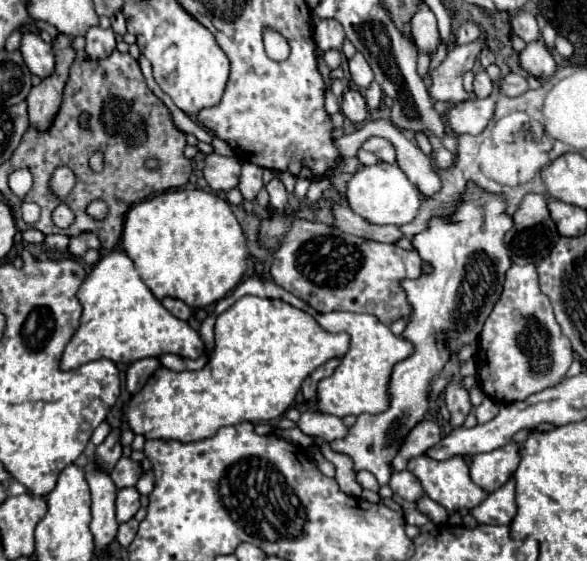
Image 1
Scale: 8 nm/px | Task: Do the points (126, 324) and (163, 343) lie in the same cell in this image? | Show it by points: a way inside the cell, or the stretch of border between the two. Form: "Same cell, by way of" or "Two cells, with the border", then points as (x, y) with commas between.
Same cell, by way of (144, 314), (157, 337)

